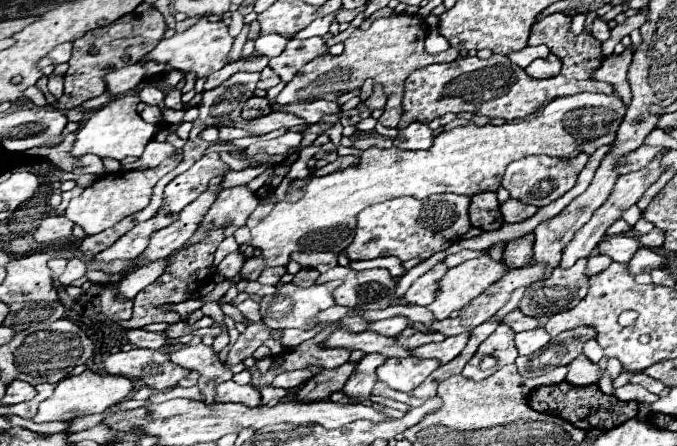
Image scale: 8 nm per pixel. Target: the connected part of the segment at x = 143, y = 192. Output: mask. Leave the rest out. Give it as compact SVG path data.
M172 158L172 160L164 160L162 164L158 164L156 168L148 168L148 170L130 170L130 172L114 172L114 174L106 174L102 178L98 178L92 186L88 186L80 196L72 198L64 216L76 224L82 226L82 230L92 236L98 234L106 228L112 228L114 224L118 224L122 218L144 210L150 204L152 198L152 188L154 184L166 176L170 170L174 170L178 166L180 158Z

